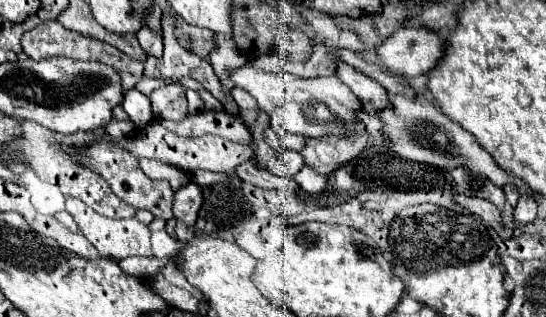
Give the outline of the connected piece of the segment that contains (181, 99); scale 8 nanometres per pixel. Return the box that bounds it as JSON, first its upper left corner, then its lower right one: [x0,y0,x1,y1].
[150,84,188,120]

